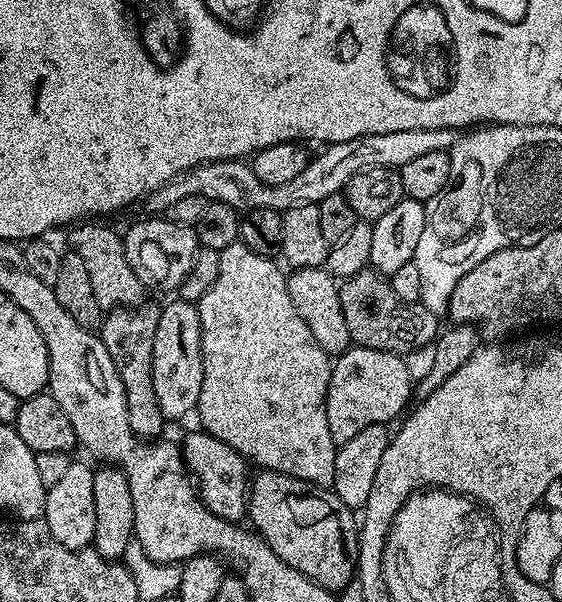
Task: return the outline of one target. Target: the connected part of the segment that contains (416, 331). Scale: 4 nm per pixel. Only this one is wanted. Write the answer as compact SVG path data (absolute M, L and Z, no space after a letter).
M372 268L360 270L340 283L341 307L347 319L350 343L404 356L415 348L430 345L439 333L438 315L420 302L404 302L395 296L391 284Z

